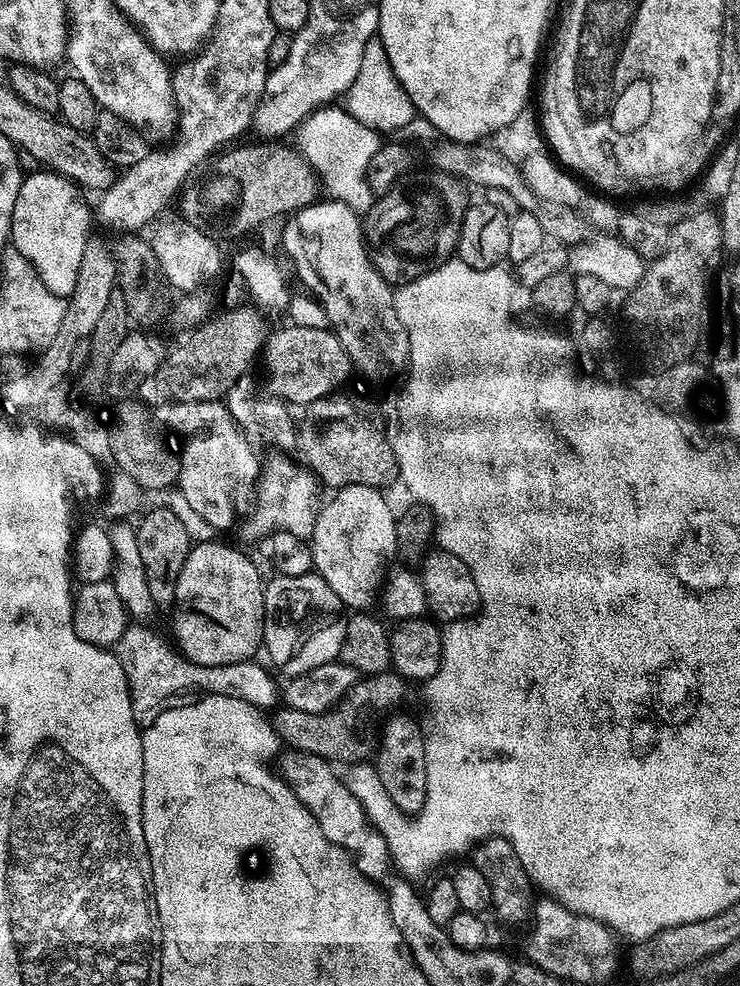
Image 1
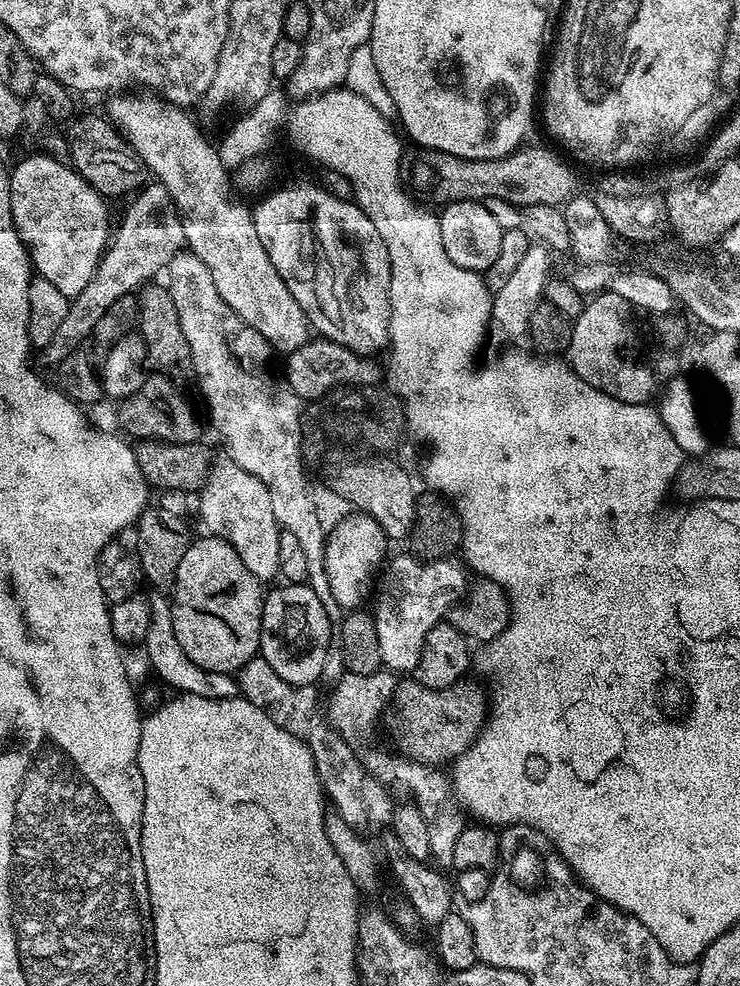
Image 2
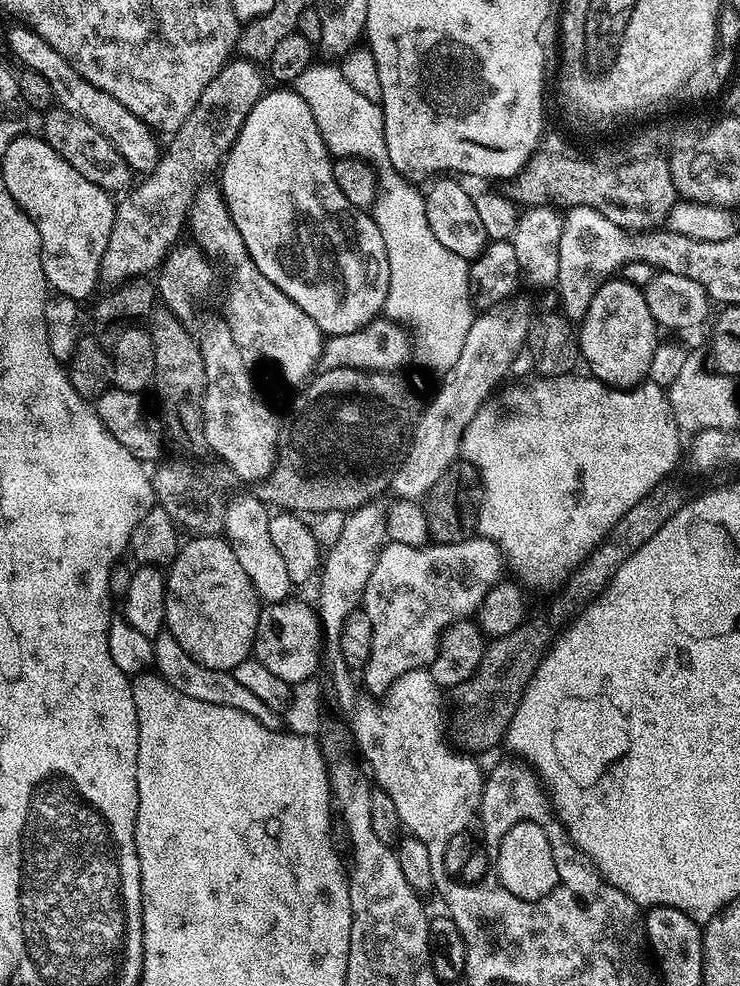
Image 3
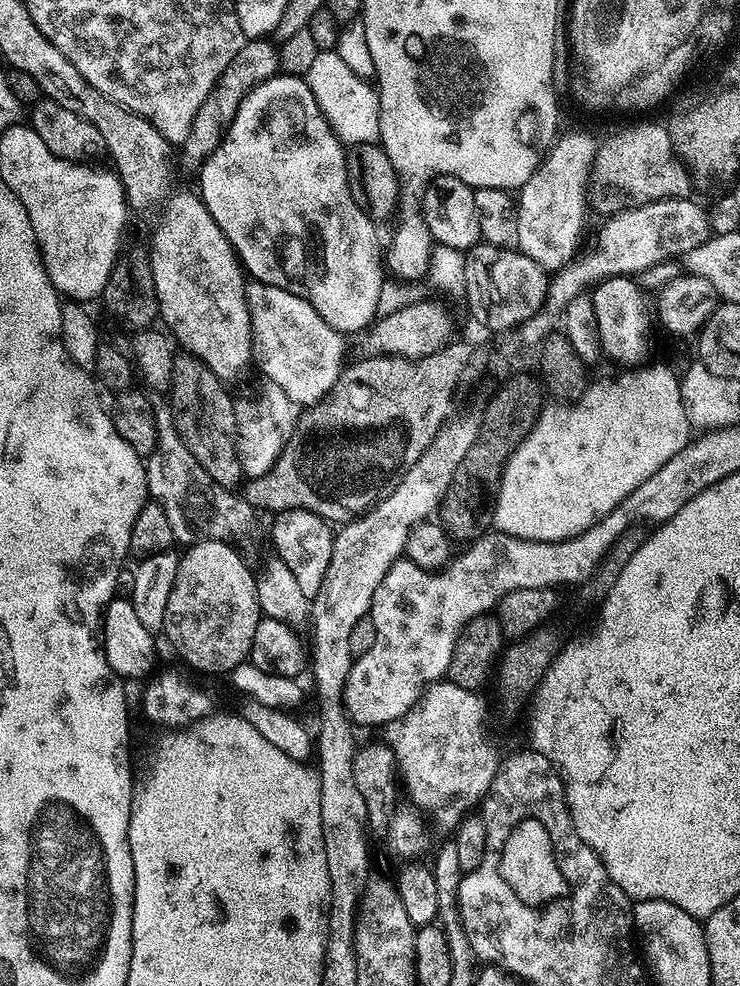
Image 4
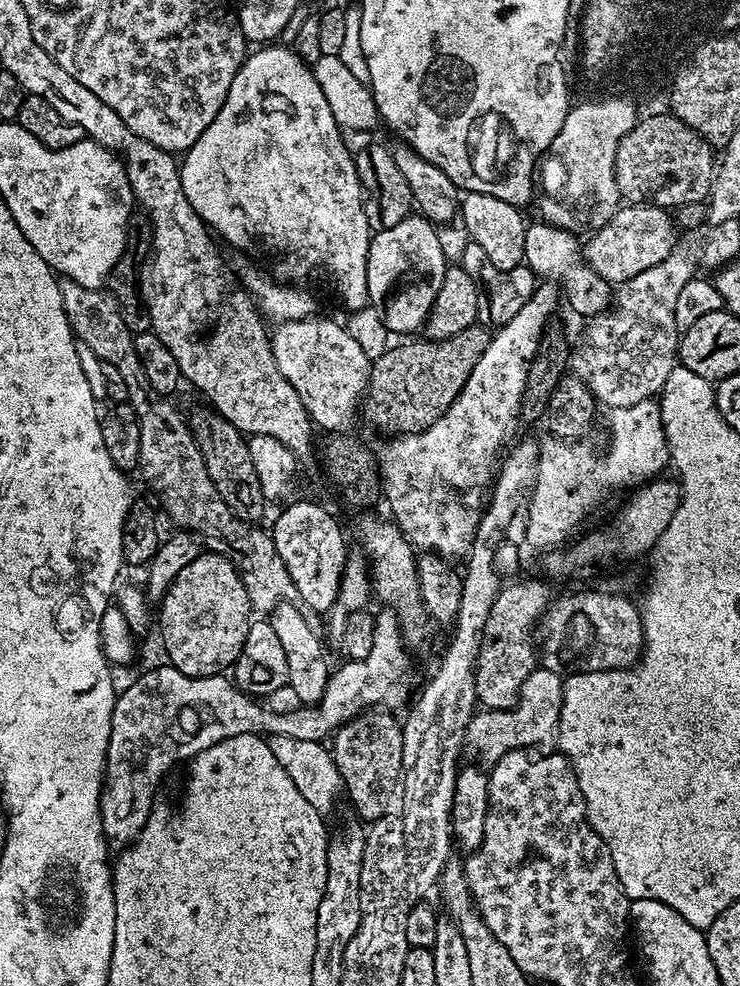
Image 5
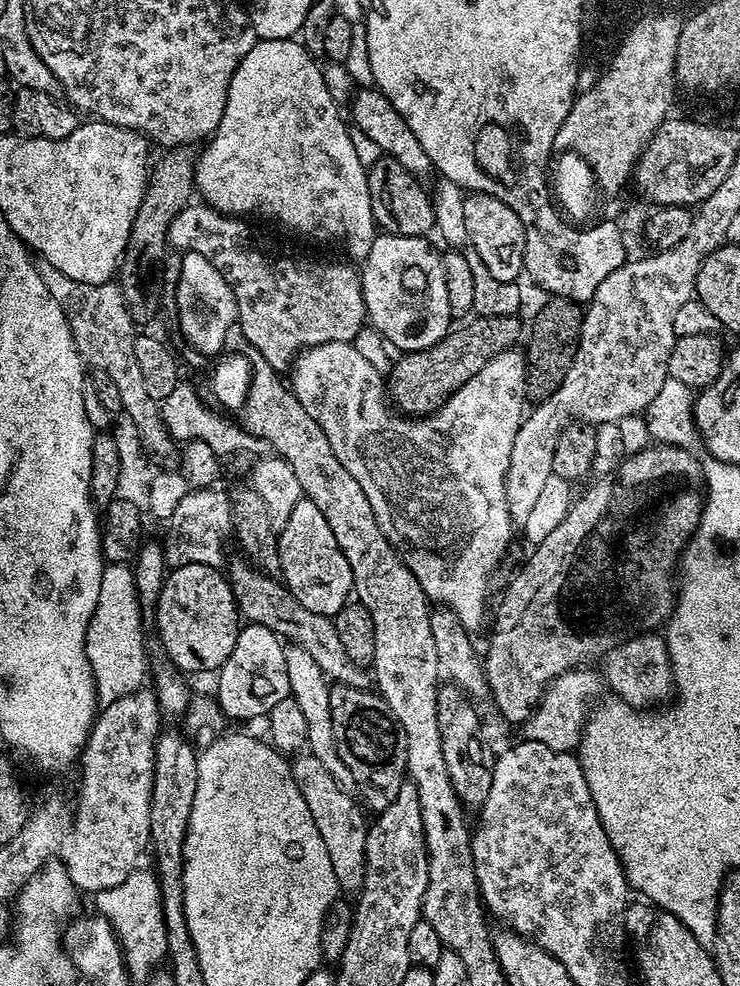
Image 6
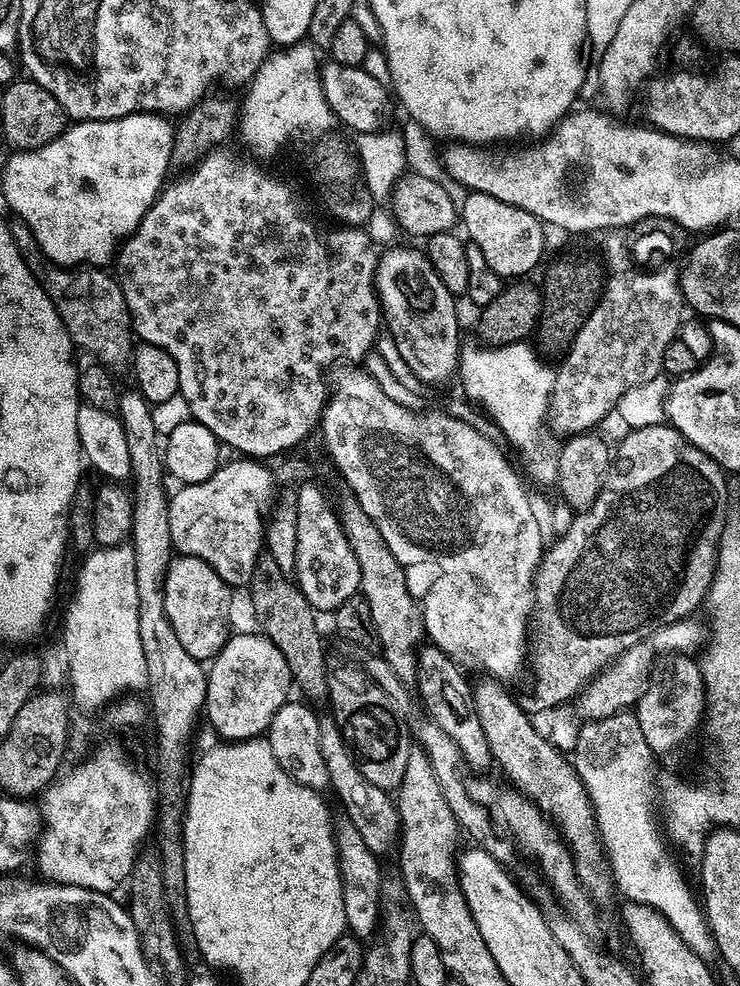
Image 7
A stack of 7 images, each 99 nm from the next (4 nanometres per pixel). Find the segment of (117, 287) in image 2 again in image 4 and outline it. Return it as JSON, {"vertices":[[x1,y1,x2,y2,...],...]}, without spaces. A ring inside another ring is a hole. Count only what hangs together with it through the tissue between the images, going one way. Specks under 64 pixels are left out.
{"vertices":[[252,38,245,41,234,56,233,61,226,66,222,76,216,83,215,90,207,95,206,102,202,104,198,114,195,115,191,124,192,139,194,144,198,144,202,152,210,153,220,144,224,130,228,122,232,121,237,108,241,104,242,98,254,85,268,80,279,73,280,56,279,47,268,38]]}

